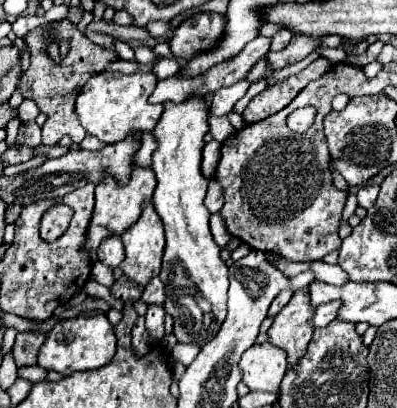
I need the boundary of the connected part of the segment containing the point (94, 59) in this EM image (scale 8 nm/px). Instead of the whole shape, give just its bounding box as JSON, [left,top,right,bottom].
[17,20,117,146]

